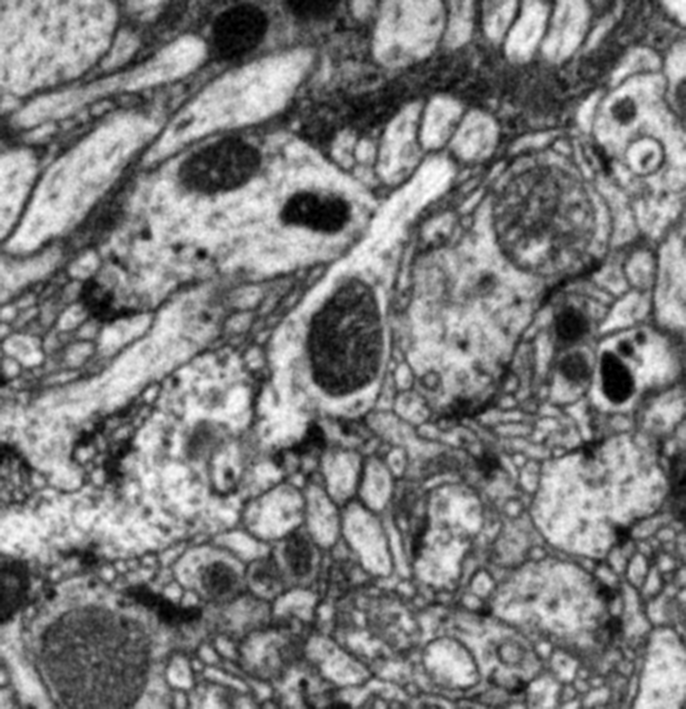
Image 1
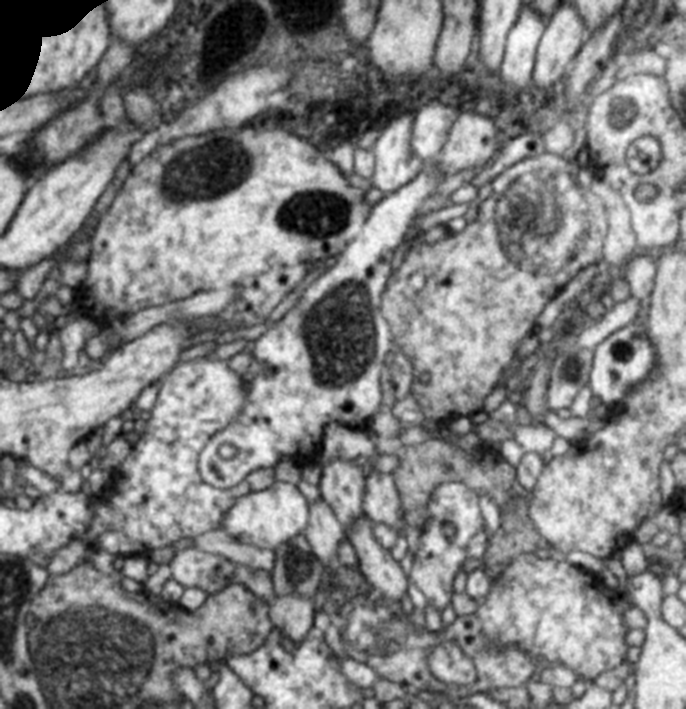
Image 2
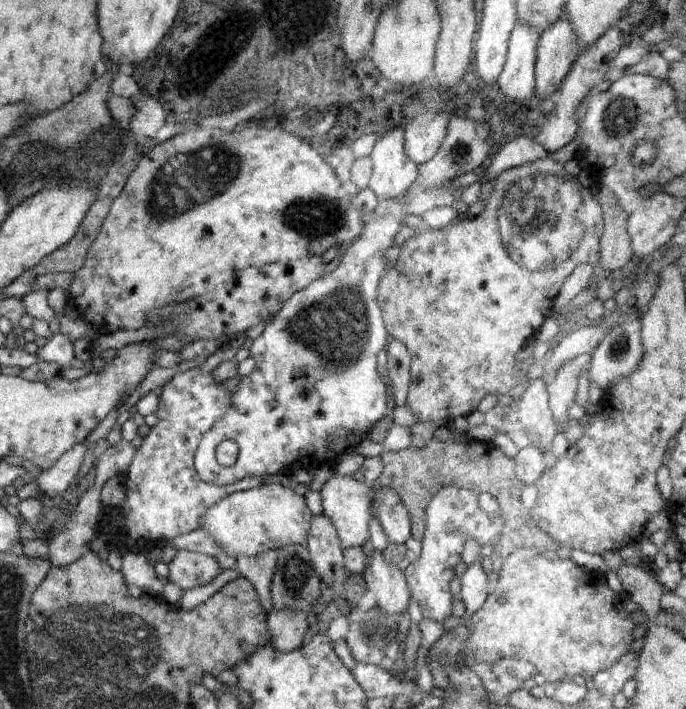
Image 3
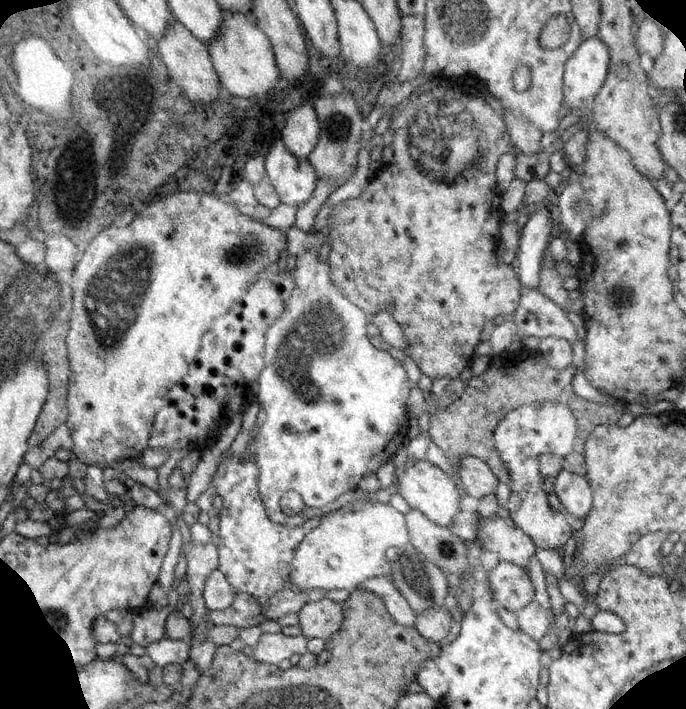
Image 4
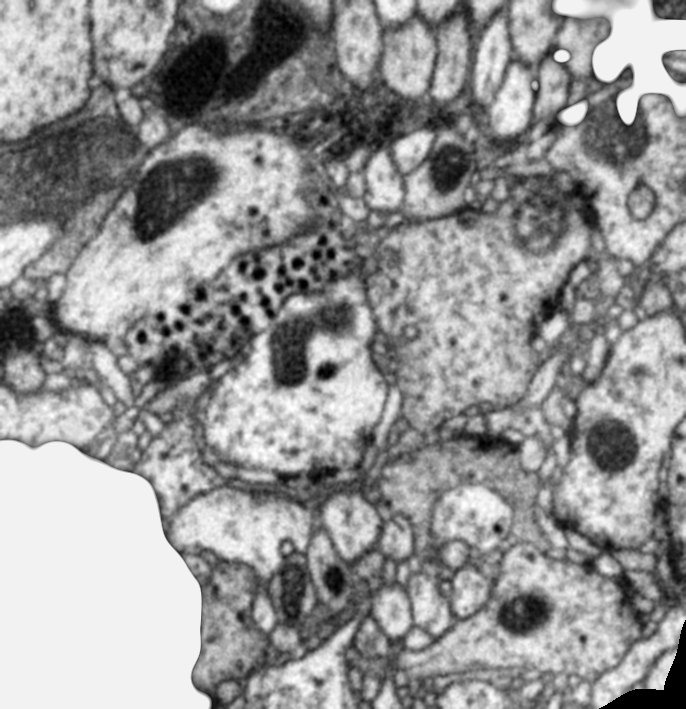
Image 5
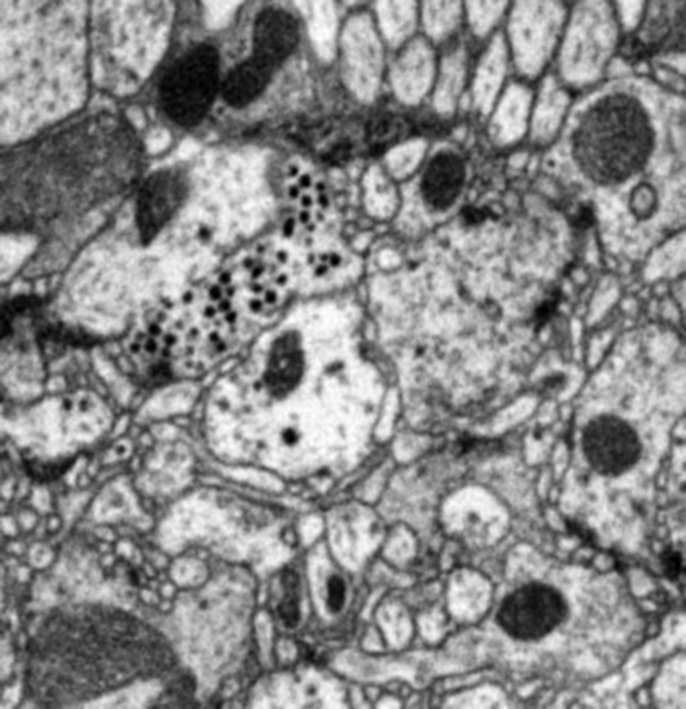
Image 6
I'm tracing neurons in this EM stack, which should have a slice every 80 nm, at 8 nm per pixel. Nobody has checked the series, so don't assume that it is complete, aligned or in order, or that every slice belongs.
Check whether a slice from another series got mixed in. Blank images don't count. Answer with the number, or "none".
none

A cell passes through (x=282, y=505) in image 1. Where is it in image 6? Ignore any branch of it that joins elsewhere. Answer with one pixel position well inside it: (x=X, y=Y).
(x=228, y=526)

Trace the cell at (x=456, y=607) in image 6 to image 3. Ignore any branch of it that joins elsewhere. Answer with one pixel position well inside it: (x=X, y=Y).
(x=475, y=586)

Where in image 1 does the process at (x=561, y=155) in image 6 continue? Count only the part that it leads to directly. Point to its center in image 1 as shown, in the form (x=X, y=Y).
(x=638, y=109)

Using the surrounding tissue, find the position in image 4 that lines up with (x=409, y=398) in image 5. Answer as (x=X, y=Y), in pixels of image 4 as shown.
(x=422, y=359)

